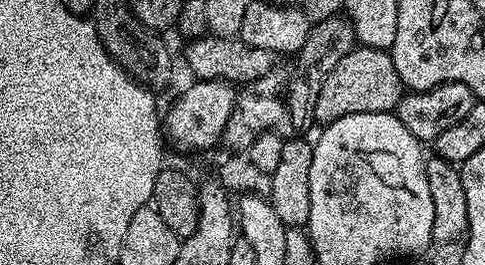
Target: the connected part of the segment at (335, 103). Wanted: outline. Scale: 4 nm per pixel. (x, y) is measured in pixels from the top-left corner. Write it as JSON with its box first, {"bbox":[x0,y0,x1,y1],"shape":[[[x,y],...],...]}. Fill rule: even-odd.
{"bbox":[313,45,404,124],"shape":[[[356,45],[343,57],[341,64],[337,64],[337,68],[333,68],[333,72],[325,75],[320,82],[313,118],[316,123],[326,124],[354,114],[385,114],[394,111],[404,93],[403,81],[401,76],[397,76],[390,53]]]}

